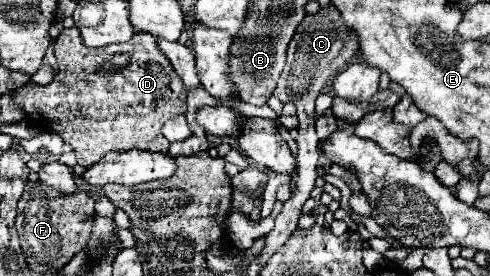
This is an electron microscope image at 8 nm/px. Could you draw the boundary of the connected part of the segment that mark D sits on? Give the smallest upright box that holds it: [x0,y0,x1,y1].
[16,27,186,167]

